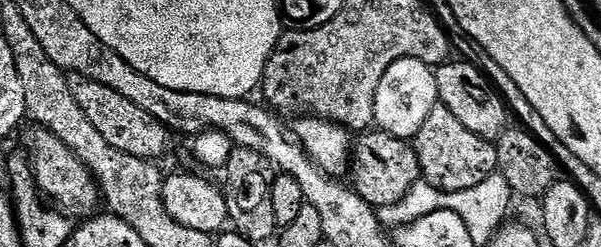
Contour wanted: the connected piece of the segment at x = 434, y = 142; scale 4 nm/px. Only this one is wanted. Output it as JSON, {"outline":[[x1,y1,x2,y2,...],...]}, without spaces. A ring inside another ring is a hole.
{"outline":[[442,104,431,109,425,124,421,124,415,134,413,145,422,181,445,192,465,192,465,188,477,188,481,180,489,180,489,176,497,173,499,168,495,142,487,141,465,128]]}

